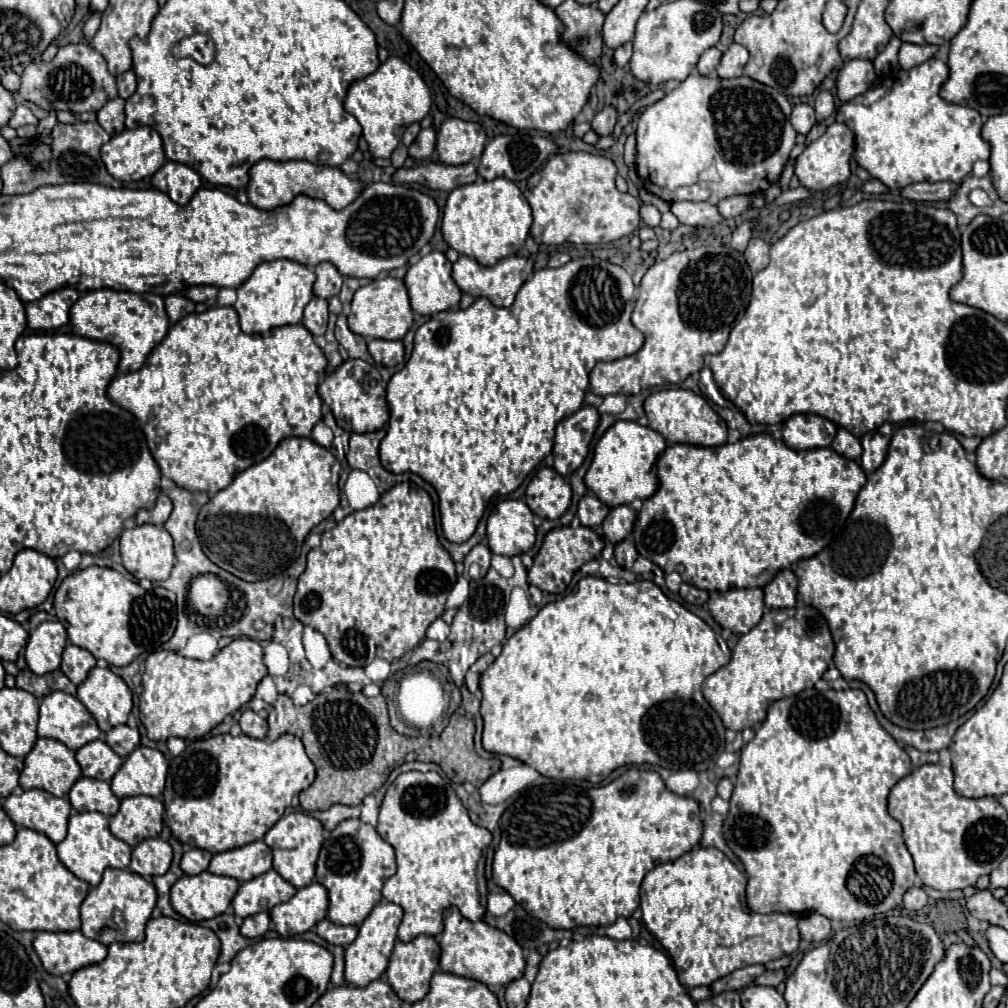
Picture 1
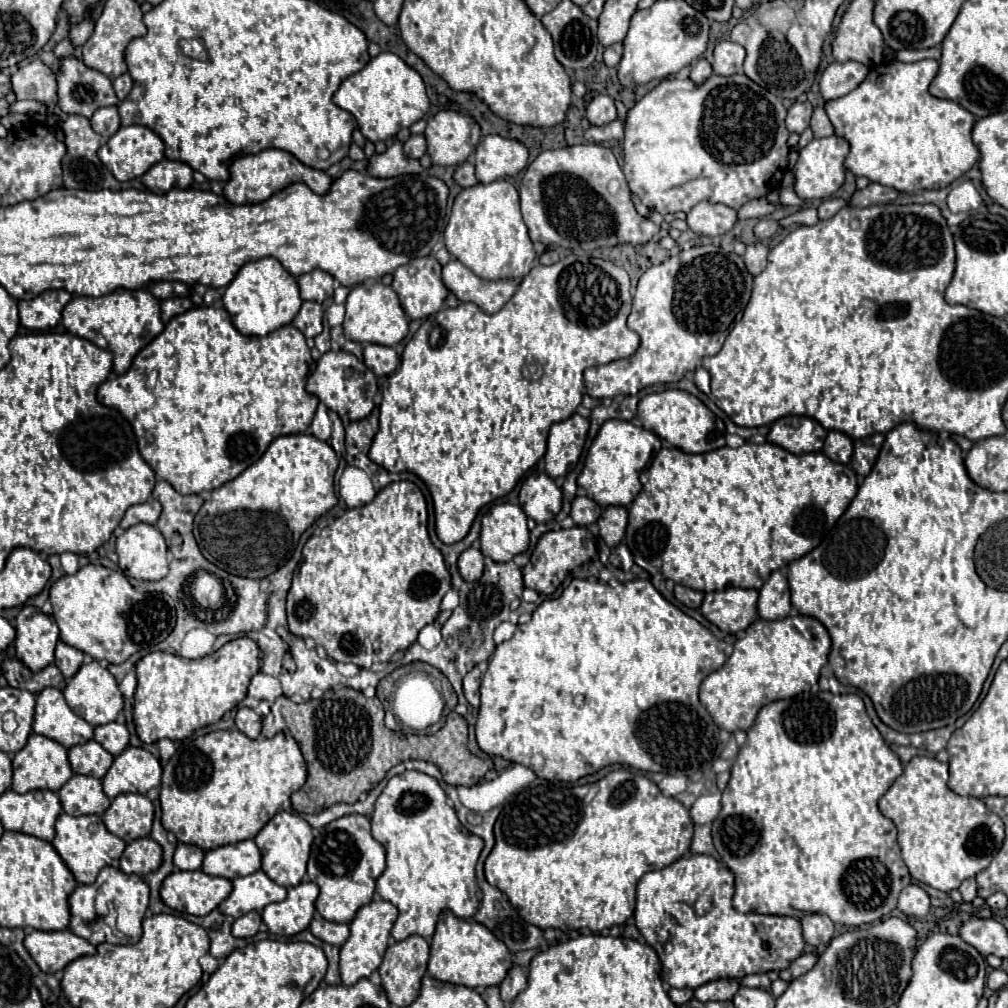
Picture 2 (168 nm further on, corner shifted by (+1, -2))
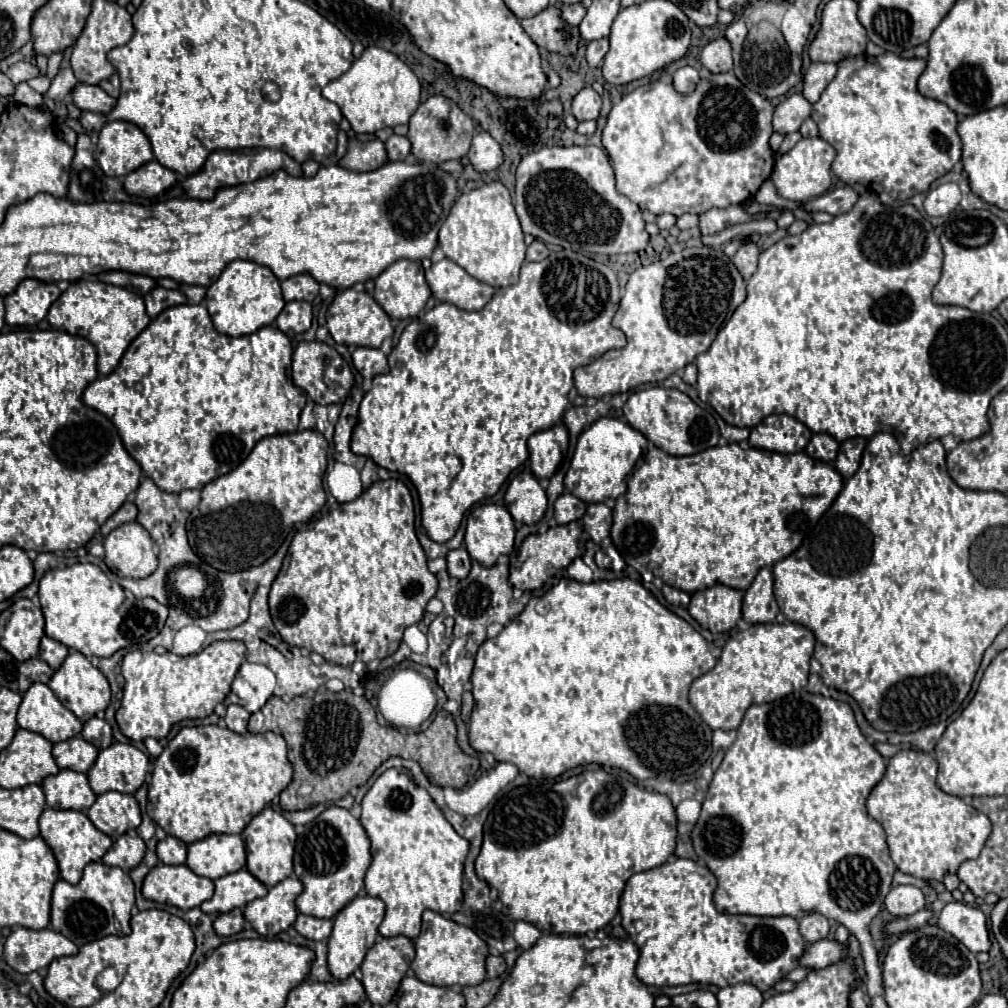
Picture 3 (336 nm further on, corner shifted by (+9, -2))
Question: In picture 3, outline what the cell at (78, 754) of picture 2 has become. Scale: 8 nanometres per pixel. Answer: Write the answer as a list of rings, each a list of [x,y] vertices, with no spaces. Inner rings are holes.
[[[80,736],[54,744],[54,760],[58,768],[68,768],[74,772],[88,772],[96,756],[98,756],[98,750],[90,742],[82,740]]]

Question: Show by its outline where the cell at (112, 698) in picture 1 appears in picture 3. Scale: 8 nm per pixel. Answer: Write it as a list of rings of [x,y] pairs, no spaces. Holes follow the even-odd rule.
[[[72,650],[66,656],[62,666],[50,678],[48,686],[58,696],[58,700],[62,700],[62,704],[66,704],[66,708],[70,708],[82,722],[96,716],[98,712],[104,712],[110,704],[110,684],[106,680],[106,676],[96,666],[92,666],[84,654],[80,654],[76,650]]]

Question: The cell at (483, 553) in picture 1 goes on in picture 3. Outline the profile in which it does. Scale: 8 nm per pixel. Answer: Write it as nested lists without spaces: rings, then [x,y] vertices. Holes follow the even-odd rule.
[[[456,548],[450,550],[446,554],[446,562],[448,562],[448,574],[456,580],[462,580],[468,576],[470,572],[470,556],[466,552],[466,548]]]

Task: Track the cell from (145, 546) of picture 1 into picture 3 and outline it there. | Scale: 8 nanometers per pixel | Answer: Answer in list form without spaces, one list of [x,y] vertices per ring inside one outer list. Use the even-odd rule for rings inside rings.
[[[134,520],[104,538],[104,562],[122,578],[146,578],[158,568],[152,536]]]

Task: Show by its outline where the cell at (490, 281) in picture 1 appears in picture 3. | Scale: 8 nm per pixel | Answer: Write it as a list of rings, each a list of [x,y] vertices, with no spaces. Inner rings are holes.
[[[444,258],[426,270],[426,282],[432,296],[440,302],[450,302],[462,310],[480,310],[494,296],[494,288],[472,278],[456,262]]]

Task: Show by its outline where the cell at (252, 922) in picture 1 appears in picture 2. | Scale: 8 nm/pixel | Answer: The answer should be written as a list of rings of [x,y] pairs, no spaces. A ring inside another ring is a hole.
[[[248,912],[232,924],[232,934],[236,938],[250,938],[258,932],[260,924],[262,924],[262,916],[258,912]]]

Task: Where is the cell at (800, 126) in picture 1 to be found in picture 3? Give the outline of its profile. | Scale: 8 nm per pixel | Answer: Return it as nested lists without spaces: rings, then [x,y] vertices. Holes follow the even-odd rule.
[[[802,94],[788,96],[774,108],[774,118],[772,118],[774,132],[780,134],[796,132],[800,124],[810,116],[810,112],[812,112],[812,104]]]

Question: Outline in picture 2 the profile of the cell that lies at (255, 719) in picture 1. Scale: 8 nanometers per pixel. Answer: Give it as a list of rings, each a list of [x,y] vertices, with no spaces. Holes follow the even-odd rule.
[[[238,708],[236,728],[244,732],[248,738],[258,738],[262,730],[262,718],[252,708]]]

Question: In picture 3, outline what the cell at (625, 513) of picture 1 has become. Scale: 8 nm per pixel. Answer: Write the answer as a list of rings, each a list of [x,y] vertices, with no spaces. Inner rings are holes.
[[[588,504],[582,524],[584,524],[584,530],[590,534],[590,538],[596,544],[600,544],[610,534],[612,510],[606,504]]]

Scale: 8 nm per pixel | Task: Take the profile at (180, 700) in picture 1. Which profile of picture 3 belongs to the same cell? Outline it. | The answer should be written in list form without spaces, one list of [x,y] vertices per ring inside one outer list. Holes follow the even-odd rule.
[[[236,640],[214,642],[198,654],[176,656],[172,652],[156,654],[152,650],[132,650],[122,660],[124,696],[116,712],[120,732],[138,742],[146,738],[162,740],[180,720],[198,720],[214,712],[214,706],[226,698],[230,684],[246,658],[246,646]]]

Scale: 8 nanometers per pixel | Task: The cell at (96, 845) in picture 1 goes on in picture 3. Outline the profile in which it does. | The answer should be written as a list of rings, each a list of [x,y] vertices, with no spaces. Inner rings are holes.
[[[46,808],[40,816],[40,836],[52,848],[58,860],[58,870],[62,880],[70,884],[78,884],[82,878],[84,866],[88,862],[98,862],[106,854],[106,850],[112,846],[112,840],[100,830],[96,830],[96,826],[82,812],[76,812],[76,810]]]

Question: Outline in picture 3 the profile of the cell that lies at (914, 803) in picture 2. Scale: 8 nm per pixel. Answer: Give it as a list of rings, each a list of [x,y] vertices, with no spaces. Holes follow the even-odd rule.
[[[900,750],[898,754],[894,754],[888,760],[886,774],[872,788],[872,792],[866,800],[866,808],[868,808],[868,814],[876,822],[882,824],[882,828],[886,832],[886,842],[890,848],[890,858],[894,860],[894,864],[900,872],[912,874],[922,880],[940,880],[942,882],[946,872],[956,872],[964,860],[972,860],[980,854],[980,850],[984,848],[984,844],[992,832],[992,824],[986,814],[972,808],[964,798],[942,792],[936,786],[936,770],[938,770],[938,762],[930,754],[920,752],[920,750]]]

